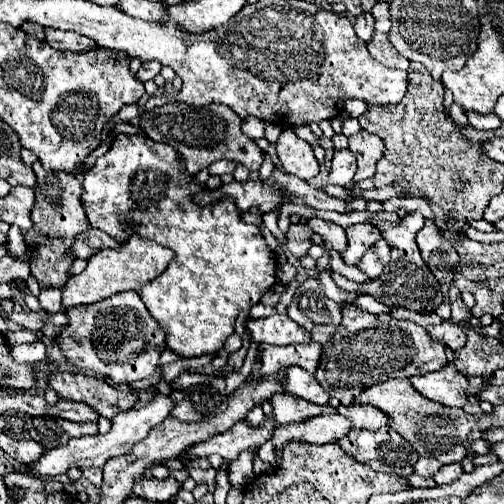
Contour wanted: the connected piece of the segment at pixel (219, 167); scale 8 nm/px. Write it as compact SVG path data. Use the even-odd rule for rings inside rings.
M218 160L208 170L210 170L210 174L222 176L222 174L230 174L234 168L236 168L236 162L232 162L232 160Z

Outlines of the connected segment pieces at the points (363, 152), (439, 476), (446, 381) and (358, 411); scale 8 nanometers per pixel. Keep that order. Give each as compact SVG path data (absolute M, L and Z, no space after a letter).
M366 130L350 136L348 140L350 140L350 150L358 158L358 170L352 178L352 182L358 184L360 180L366 180L366 178L374 176L376 162L380 160L380 156L384 152L384 142L382 142L382 138L374 136L374 134L368 134Z
M454 462L454 464L446 464L442 466L436 474L434 474L434 480L436 484L452 484L454 480L458 480L462 474L462 464L460 462Z
M446 364L444 368L432 374L412 376L410 382L420 394L424 394L426 398L438 404L454 406L454 408L464 408L468 404L468 398L466 398L468 378L460 374L458 368L452 364Z
M354 404L354 406L342 406L342 414L352 420L354 428L366 428L366 430L378 430L390 422L390 418L380 412L380 408L372 404Z

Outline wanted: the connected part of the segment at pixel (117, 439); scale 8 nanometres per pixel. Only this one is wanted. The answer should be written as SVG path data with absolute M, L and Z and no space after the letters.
M156 394L154 400L144 406L144 408L132 408L128 412L120 412L114 420L112 420L112 430L106 432L106 434L96 434L96 436L82 436L82 438L76 438L76 440L70 440L66 446L60 446L60 448L54 448L54 450L48 450L44 452L36 462L32 464L22 464L18 470L20 472L28 472L30 476L38 476L38 478L44 478L44 476L62 476L68 472L68 468L76 466L76 468L82 468L82 466L98 466L102 468L106 464L106 460L114 458L114 456L122 456L122 454L130 454L132 452L132 446L140 440L144 440L148 436L148 432L158 426L172 410L174 402L168 398L168 396L162 396L162 394Z

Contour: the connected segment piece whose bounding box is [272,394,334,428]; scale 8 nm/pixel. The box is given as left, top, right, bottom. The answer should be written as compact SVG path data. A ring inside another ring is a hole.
M280 394L280 396L272 398L274 428L280 428L280 426L290 424L290 422L304 422L308 418L324 414L324 410L334 412L328 406L316 406L312 402L306 402L306 400L298 398L298 396L290 396L290 394Z

